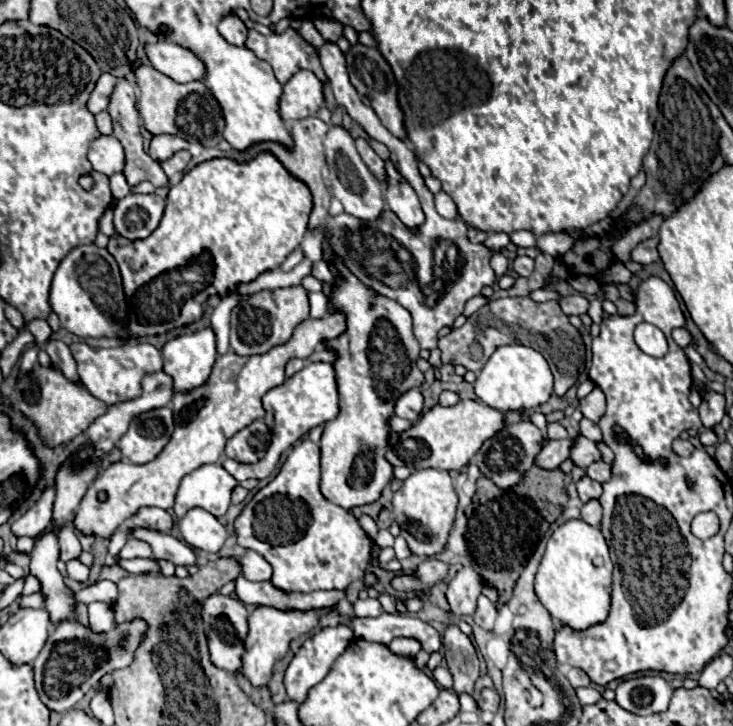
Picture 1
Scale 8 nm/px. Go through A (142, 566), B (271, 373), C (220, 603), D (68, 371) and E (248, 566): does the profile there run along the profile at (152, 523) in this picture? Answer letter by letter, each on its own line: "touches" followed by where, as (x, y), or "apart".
A: apart
B: touches (148, 506)
C: apart
D: apart
E: apart

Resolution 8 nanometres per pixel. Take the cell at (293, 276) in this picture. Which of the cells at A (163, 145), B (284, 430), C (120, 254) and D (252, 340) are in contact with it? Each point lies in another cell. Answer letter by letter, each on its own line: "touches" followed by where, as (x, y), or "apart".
A: apart
B: apart
C: touches (256, 278)
D: touches (274, 288)

